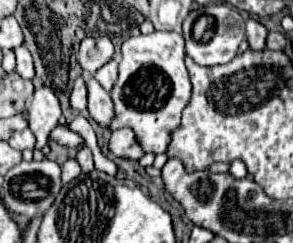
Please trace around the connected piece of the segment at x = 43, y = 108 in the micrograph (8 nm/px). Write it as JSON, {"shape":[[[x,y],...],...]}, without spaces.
{"shape":[[[47,85],[35,89],[33,97],[29,99],[29,127],[37,137],[37,149],[43,149],[43,145],[49,141],[49,131],[59,123],[59,117],[61,105],[53,89]]]}

